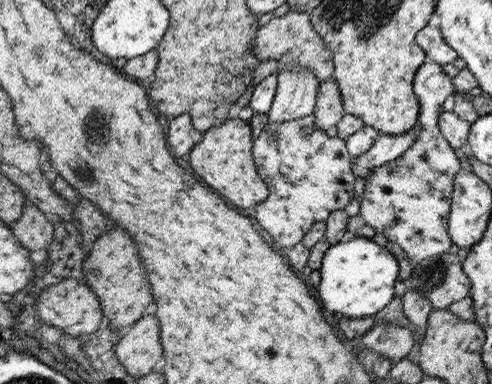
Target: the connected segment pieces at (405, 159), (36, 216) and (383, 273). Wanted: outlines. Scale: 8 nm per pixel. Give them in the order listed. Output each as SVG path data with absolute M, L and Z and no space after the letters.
M424 61L415 71L412 88L419 104L419 117L416 124L420 126L420 133L415 139L415 143L411 144L411 147L395 160L368 169L367 176L364 178L365 186L358 214L363 222L371 225L377 234L383 234L388 242L398 244L405 252L409 262L417 264L420 260L447 252L452 244L447 232L447 217L449 217L454 174L460 167L454 150L443 139L437 126L442 104L449 95L453 94L451 79L445 76L442 65Z
M33 203L30 206L24 206L22 210L21 217L13 226L15 241L19 241L19 244L29 249L30 252L45 249L51 242L53 226L45 218L45 214L37 210Z
M353 237L340 240L324 252L320 267L317 296L325 312L346 317L371 317L393 297L393 284L397 280L398 264L395 257L371 239Z

